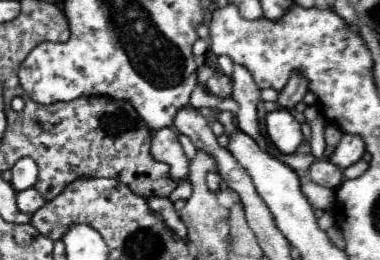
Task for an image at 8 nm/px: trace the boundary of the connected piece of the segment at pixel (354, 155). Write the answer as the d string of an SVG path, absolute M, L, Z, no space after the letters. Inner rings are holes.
M344 133L340 143L336 145L336 149L332 151L330 155L330 161L338 167L338 169L346 169L350 167L352 163L360 161L362 155L364 155L364 141L358 137L358 135L348 135Z

